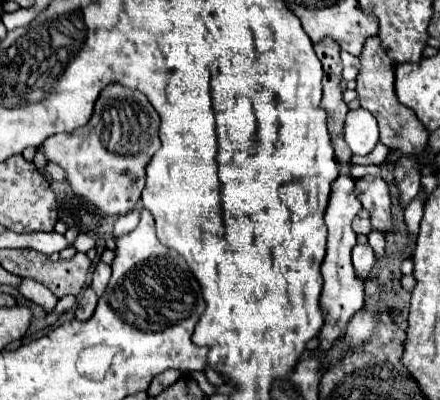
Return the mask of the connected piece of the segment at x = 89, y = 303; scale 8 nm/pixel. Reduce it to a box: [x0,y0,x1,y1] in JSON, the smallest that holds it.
[75,287,97,321]

